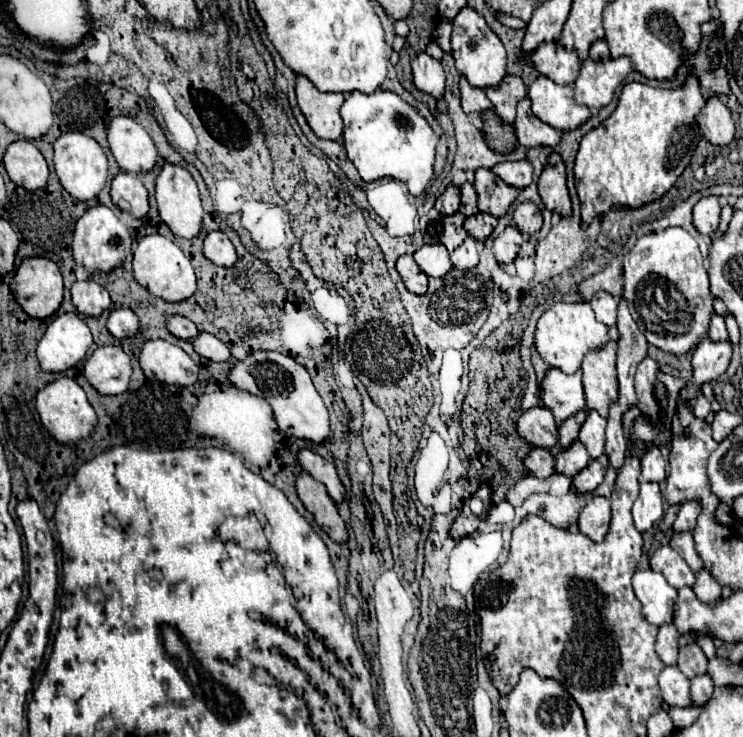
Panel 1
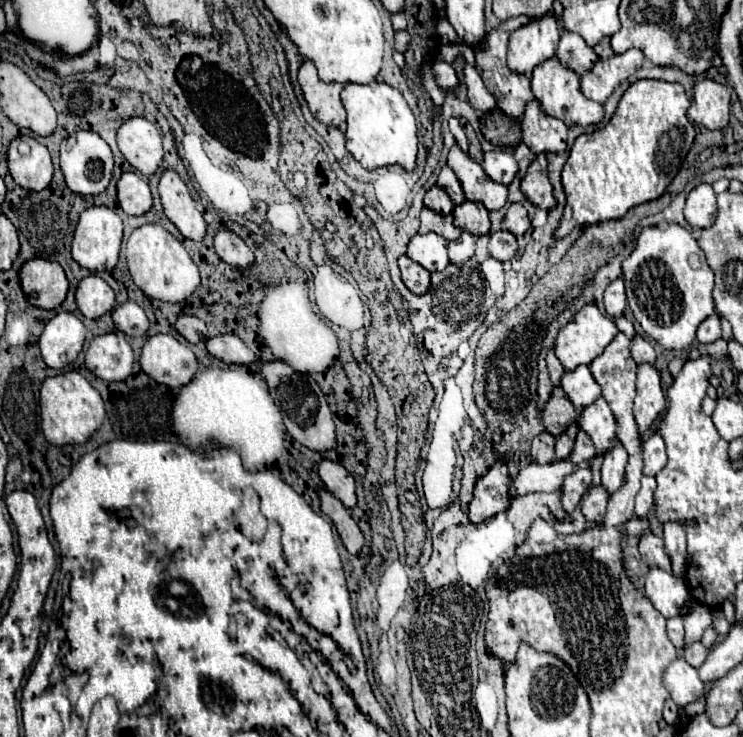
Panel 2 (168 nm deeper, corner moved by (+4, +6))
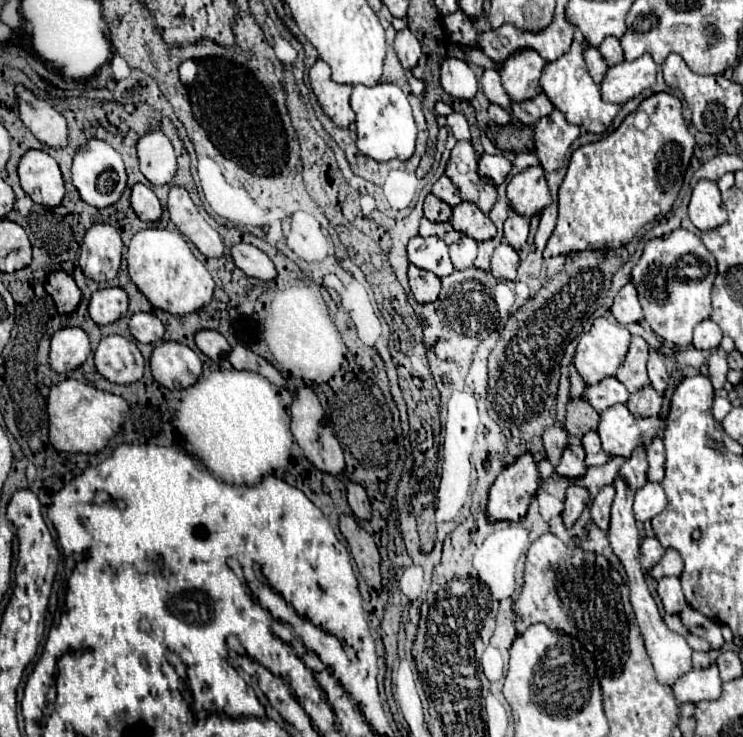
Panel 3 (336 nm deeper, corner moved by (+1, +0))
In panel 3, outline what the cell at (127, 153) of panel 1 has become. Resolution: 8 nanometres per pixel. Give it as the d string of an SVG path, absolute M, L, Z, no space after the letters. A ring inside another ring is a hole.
M149 132L147 136L143 136L137 144L137 152L141 172L151 184L171 184L177 172L177 156L173 144L163 132Z

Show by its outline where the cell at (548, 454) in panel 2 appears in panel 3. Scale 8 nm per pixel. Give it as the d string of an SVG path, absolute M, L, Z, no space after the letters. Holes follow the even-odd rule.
M551 426L547 428L547 432L543 434L543 444L547 450L547 458L553 466L559 464L563 450L569 446L569 434L565 432L563 426Z

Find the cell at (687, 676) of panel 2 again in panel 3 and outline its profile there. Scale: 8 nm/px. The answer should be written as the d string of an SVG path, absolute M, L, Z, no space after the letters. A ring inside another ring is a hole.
M711 664L705 670L691 670L685 676L681 676L673 688L677 702L693 702L697 704L699 700L715 700L721 696L721 684L723 680L719 678L719 668Z

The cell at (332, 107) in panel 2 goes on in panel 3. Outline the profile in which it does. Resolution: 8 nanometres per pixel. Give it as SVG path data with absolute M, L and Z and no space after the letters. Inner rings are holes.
M317 60L315 66L309 72L311 88L323 108L323 112L339 126L353 126L355 124L355 112L349 106L351 86L349 84L337 84L331 80L331 70L327 62Z

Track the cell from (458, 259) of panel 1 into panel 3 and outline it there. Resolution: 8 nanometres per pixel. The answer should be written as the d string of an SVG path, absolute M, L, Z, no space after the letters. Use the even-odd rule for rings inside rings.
M461 236L457 244L451 244L451 260L457 270L467 270L473 266L473 260L477 256L477 242L469 236Z

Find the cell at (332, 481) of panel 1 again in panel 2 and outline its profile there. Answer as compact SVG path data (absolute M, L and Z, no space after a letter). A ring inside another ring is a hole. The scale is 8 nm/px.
M320 460L316 466L318 476L322 478L324 486L346 506L354 508L356 506L356 492L354 492L354 478L342 468L340 464L332 460Z

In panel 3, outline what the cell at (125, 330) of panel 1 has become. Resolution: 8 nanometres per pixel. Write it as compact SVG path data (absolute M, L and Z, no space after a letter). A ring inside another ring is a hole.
M137 312L131 316L129 330L137 342L159 342L165 334L163 322L151 312Z

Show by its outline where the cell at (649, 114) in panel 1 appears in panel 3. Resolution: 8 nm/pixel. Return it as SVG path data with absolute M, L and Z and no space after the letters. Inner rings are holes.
M653 94L651 98L643 100L639 110L649 116L649 126L645 130L637 130L635 114L629 114L611 136L579 146L573 152L565 180L559 186L559 218L543 250L545 258L583 250L617 250L633 240L641 226L659 220L673 208L695 148L695 138L689 134L687 122L681 116L681 102L673 94Z

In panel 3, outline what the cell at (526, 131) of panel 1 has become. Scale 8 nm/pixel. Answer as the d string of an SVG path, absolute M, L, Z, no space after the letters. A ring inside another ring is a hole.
M553 110L549 116L535 124L535 148L541 166L547 172L559 170L567 156L569 146L579 138L581 126L569 124L563 112Z

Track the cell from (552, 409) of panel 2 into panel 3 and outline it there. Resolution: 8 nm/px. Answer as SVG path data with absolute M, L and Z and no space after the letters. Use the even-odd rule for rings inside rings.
M583 398L571 400L567 404L567 420L565 420L565 430L573 438L581 438L583 434L597 430L599 424L599 412Z

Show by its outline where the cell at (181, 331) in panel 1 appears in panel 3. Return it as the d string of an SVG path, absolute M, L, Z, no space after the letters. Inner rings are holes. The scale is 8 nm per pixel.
M213 330L197 332L195 344L197 344L199 350L201 350L205 356L209 356L211 360L221 360L221 358L225 358L225 356L231 352L229 342L227 342L219 332L213 332Z

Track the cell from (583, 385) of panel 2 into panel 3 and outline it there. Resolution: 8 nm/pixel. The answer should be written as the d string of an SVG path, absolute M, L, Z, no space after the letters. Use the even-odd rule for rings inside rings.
M607 378L595 386L587 386L585 392L585 398L597 412L603 412L615 404L625 404L629 396L629 390L617 378Z

